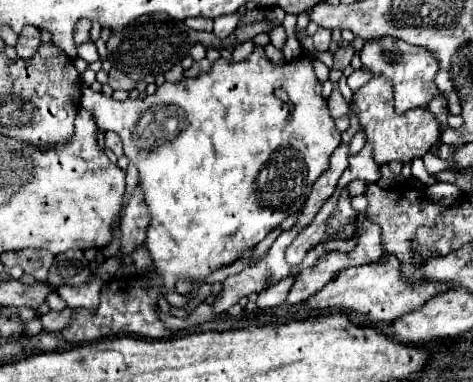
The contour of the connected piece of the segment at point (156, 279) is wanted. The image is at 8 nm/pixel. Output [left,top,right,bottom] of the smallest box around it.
[58,46,340,344]

